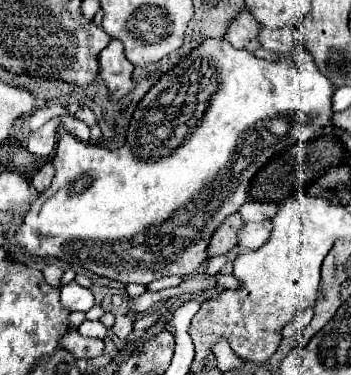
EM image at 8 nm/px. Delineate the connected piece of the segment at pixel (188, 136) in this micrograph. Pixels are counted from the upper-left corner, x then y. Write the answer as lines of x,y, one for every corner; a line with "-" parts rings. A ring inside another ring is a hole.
205,40
189,56
185,56
173,70
169,70
165,76
161,76
161,80
139,102
139,106
135,108
133,120
129,124
127,142
123,148
111,152
105,148
83,144
77,138
73,138
67,130
61,130
57,150
53,156
53,166
57,166
53,184
45,194
41,194
37,198
37,202
33,202
33,206
29,208
29,214
25,216
25,222
19,226
19,232
17,232
19,246
23,246
29,254
35,254
41,258
47,258
47,256
59,258
71,266
83,266
93,274
99,274
99,276
105,276
105,278
111,278
111,280
117,280
123,284
147,286
149,282
159,280
163,276
193,274
207,256
207,246
209,246
213,232
219,228
219,224
229,214
237,212
239,206
249,198
249,194
247,194
249,182
255,176
255,172
283,148
289,148
293,144
307,142
309,138
313,138
331,120
331,104
333,104
331,96
335,92
335,86
317,70
313,58
309,58
307,52
299,52
299,54
303,56
303,60
295,60
291,56
281,56
281,60
277,60
277,62
267,62
267,60
255,58
247,50
233,48
227,40

